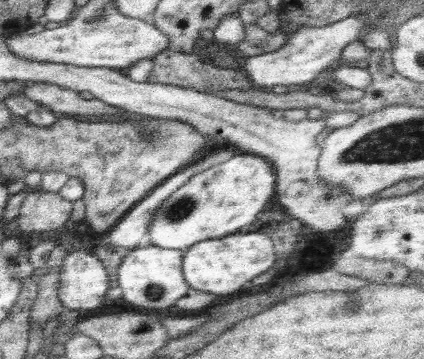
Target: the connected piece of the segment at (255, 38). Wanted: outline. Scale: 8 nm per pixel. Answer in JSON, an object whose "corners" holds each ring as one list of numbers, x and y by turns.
{"corners":[[255,23,245,25,245,39,235,43,237,49,245,57,263,55,281,49,289,41,289,34,279,30,270,32,263,30]]}

